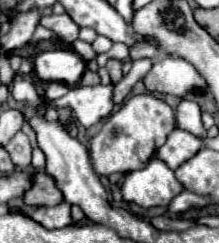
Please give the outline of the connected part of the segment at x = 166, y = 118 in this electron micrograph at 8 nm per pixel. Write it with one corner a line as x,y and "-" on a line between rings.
150,94
132,96
126,100
96,132
90,140
88,156
92,162
92,168
98,176
110,176
110,174
128,174
134,170
142,170
158,152
158,148
166,142
168,134
176,128
176,116
174,110
164,102

